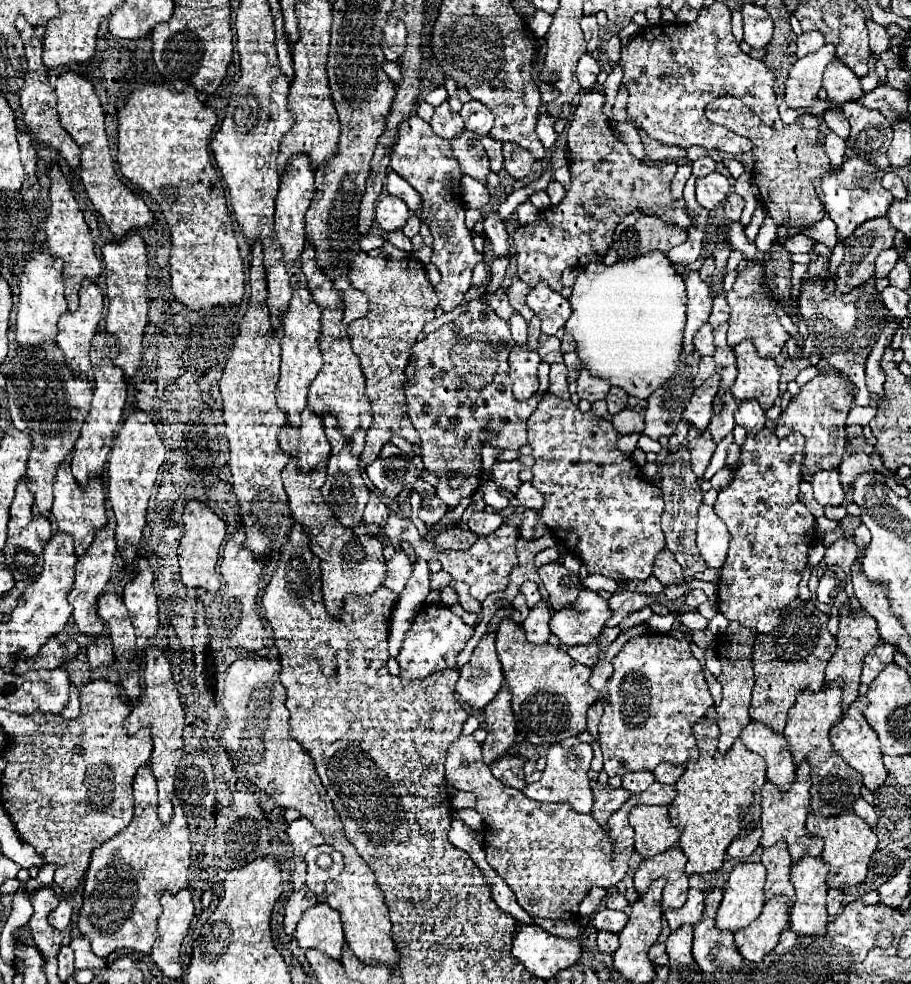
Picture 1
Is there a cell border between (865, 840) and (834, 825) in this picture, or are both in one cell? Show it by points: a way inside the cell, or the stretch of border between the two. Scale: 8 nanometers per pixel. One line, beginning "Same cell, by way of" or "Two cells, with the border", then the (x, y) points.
Same cell, by way of (850, 831)

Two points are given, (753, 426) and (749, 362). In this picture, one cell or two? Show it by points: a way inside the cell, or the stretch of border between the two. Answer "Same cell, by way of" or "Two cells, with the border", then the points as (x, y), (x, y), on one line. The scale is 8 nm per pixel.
Two cells, with the border (739, 402), (755, 400), (756, 402), (759, 402), (759, 405), (765, 410)

